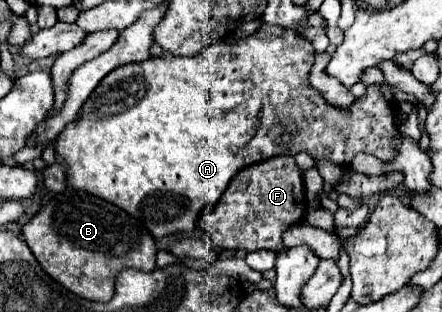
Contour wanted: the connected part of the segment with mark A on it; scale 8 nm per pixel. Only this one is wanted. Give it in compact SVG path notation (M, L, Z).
M263 23L261 29L249 37L237 37L237 39L225 37L223 41L217 41L217 43L205 47L201 53L197 53L193 57L163 55L163 57L151 57L141 63L127 63L127 65L117 67L89 95L89 99L85 101L85 105L79 111L79 117L73 123L69 123L69 127L65 127L65 131L61 131L61 135L57 137L57 155L61 159L65 159L65 163L67 163L69 185L75 189L87 191L91 195L97 195L97 197L125 209L127 213L137 217L151 231L153 237L165 237L165 235L173 235L179 231L193 231L195 221L203 213L203 209L215 205L219 201L219 197L223 195L223 191L229 187L229 181L233 179L233 175L237 175L239 171L243 171L249 165L255 165L255 163L261 163L261 161L267 161L267 159L273 159L279 155L297 155L301 151L309 153L315 159L333 161L335 165L349 165L357 153L371 153L381 161L391 161L393 157L397 157L397 147L401 143L399 133L397 133L397 123L395 123L395 107L397 105L383 97L383 85L369 85L367 93L363 97L355 99L353 107L349 107L349 111L341 111L341 107L329 107L329 103L325 103L325 99L321 99L321 93L313 91L313 87L309 87L309 71L313 67L313 55L315 55L315 49L309 39L303 39L295 31L285 31L283 27L269 27L267 29L267 23Z

